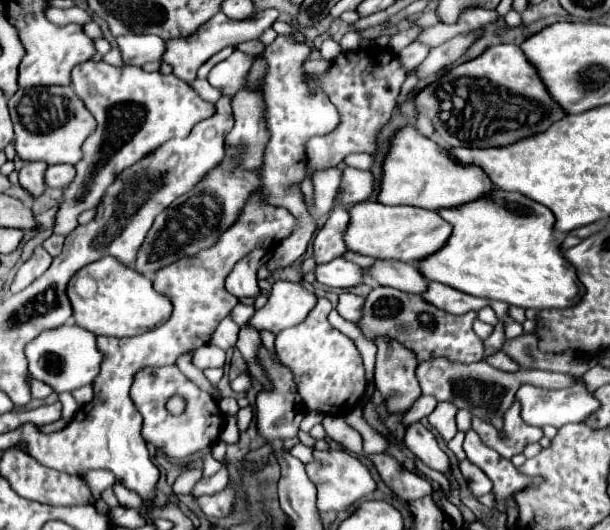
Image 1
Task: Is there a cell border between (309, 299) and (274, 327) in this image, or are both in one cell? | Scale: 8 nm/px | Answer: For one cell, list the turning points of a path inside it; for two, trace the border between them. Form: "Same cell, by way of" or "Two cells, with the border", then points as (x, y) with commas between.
Same cell, by way of (293, 314)

